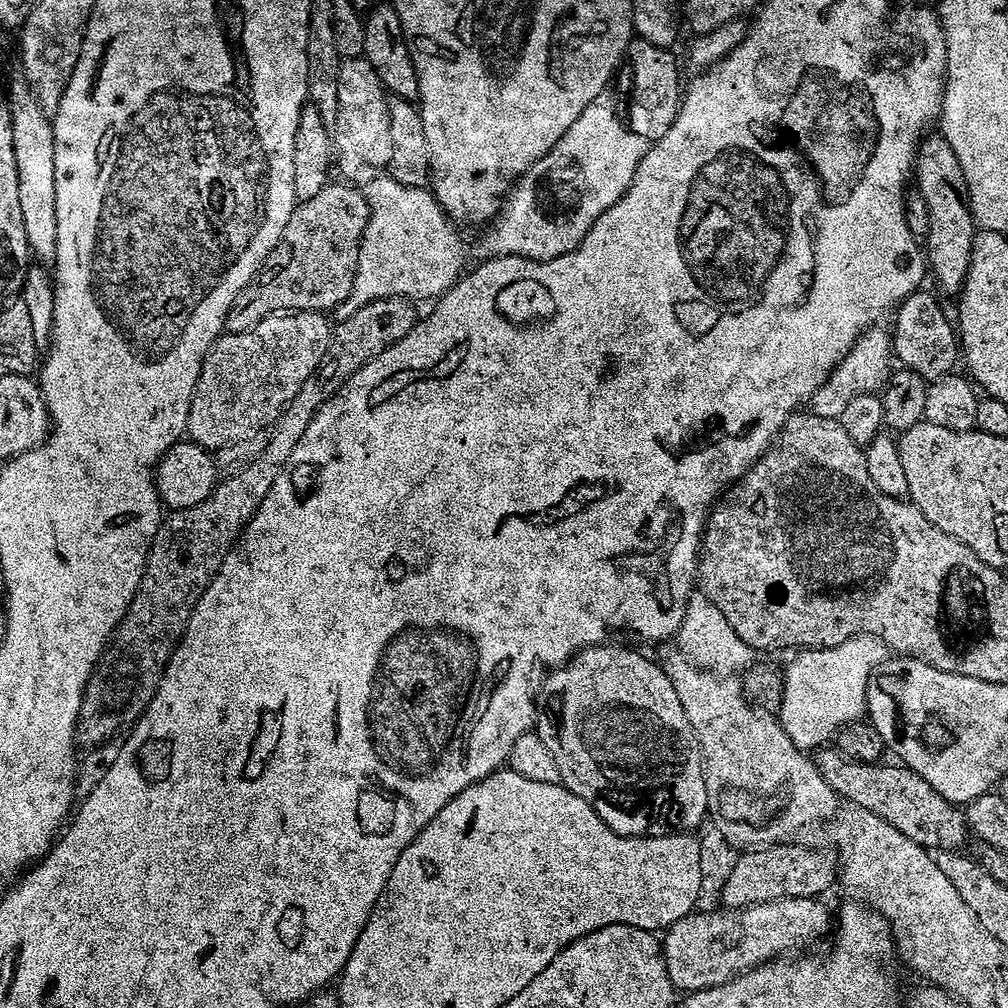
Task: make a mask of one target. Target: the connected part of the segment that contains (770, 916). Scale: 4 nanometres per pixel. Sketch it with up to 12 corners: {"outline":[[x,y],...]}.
{"outline":[[816,898],[697,911],[662,936],[684,994],[826,935]]}

